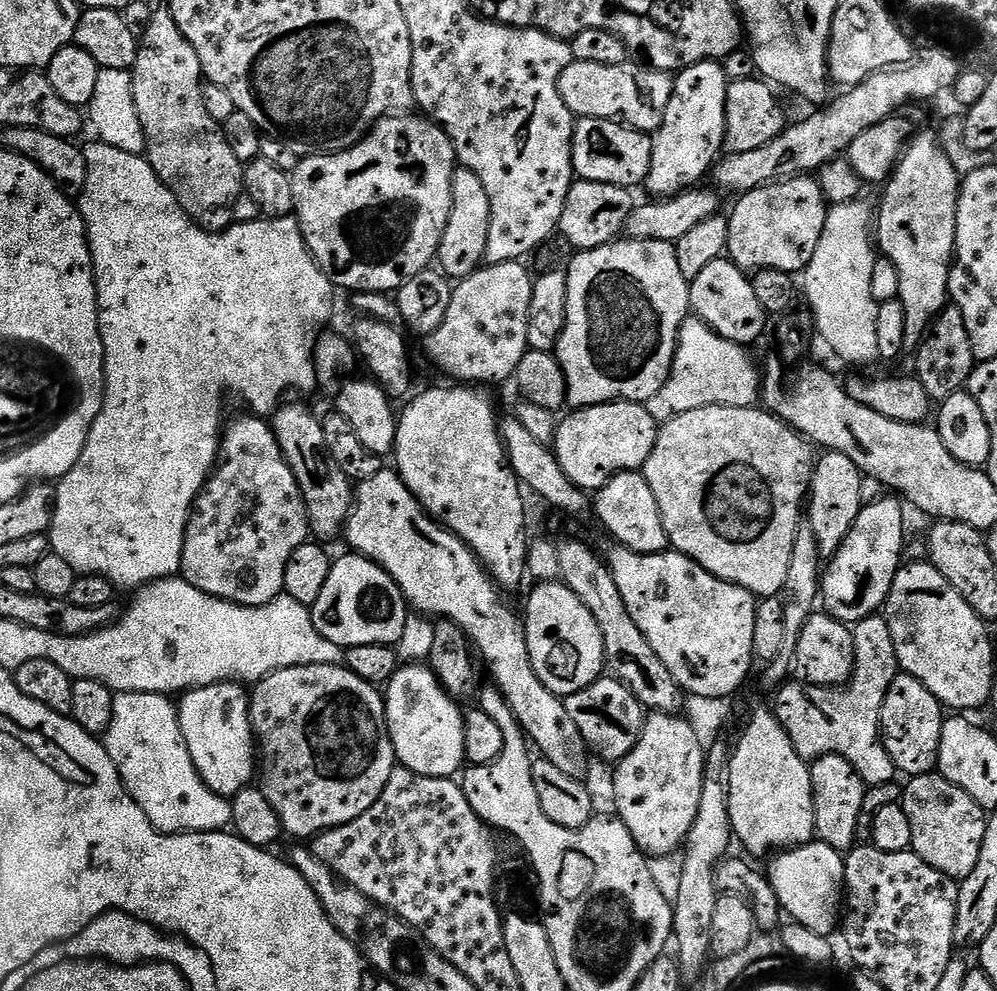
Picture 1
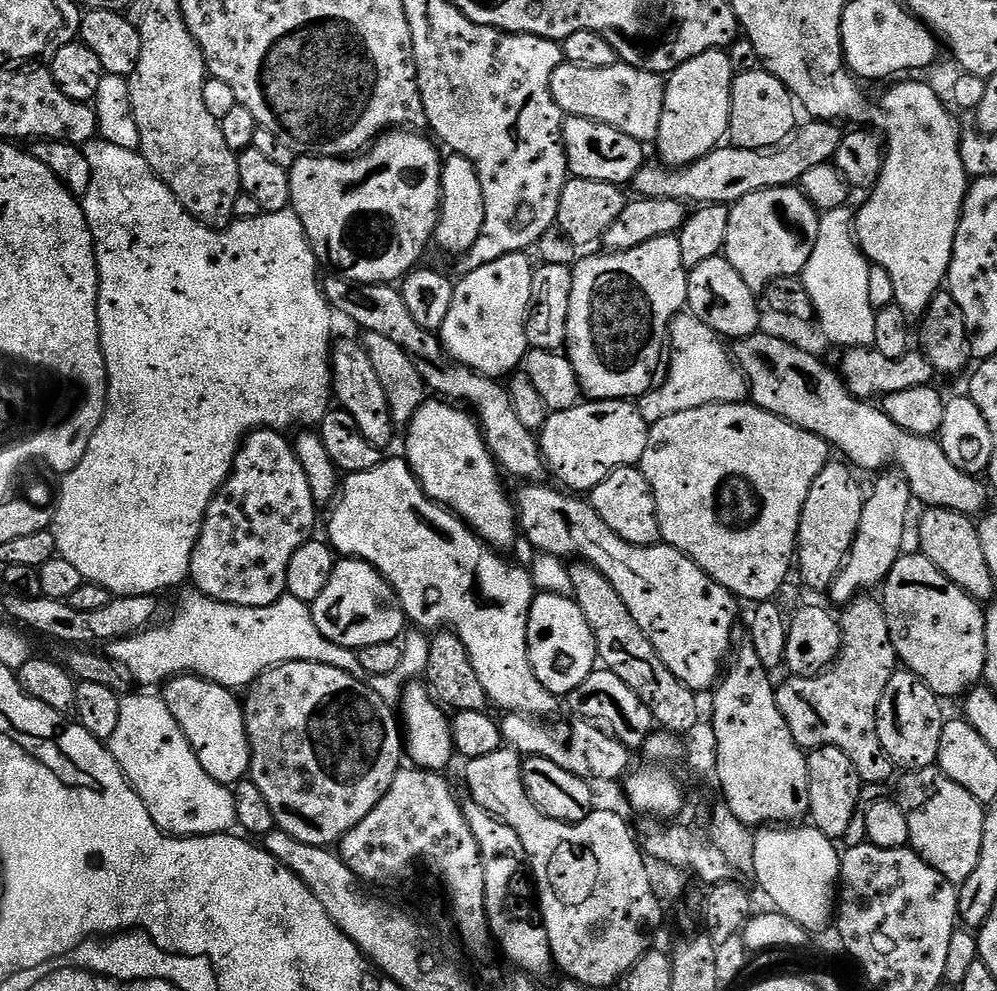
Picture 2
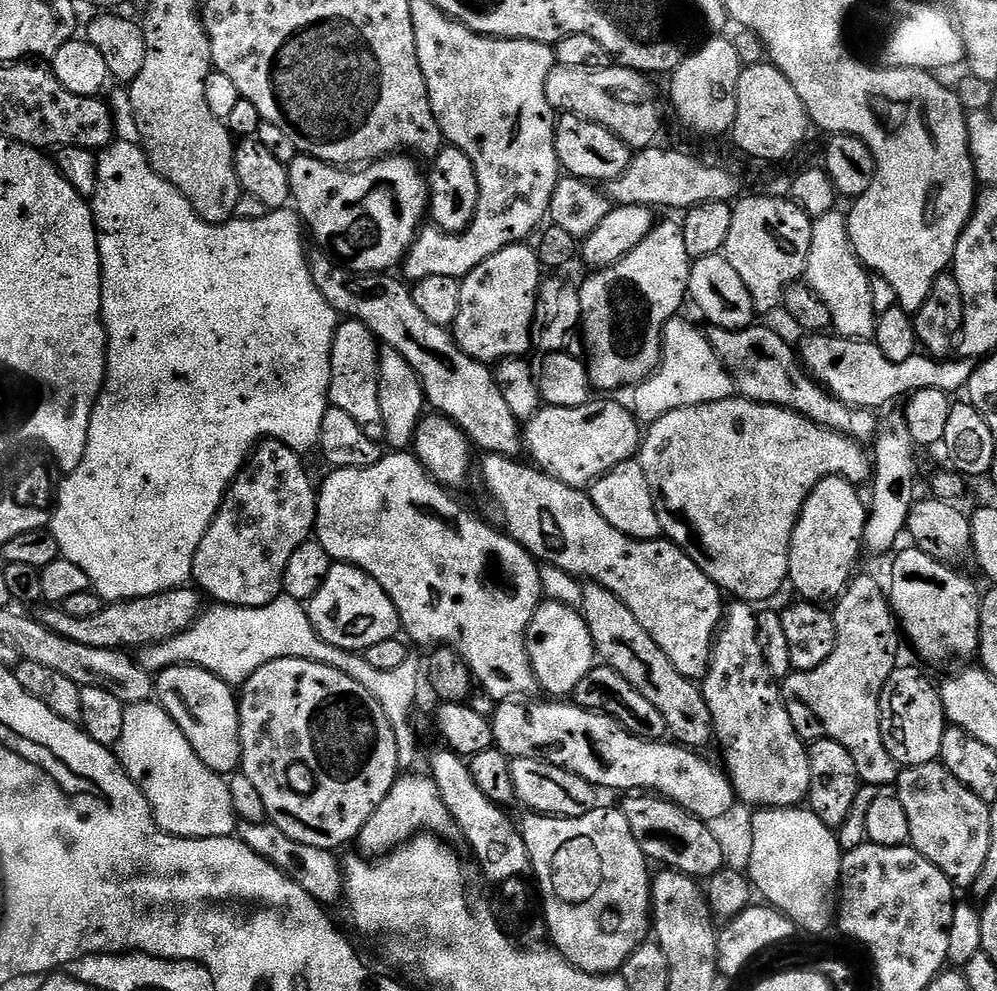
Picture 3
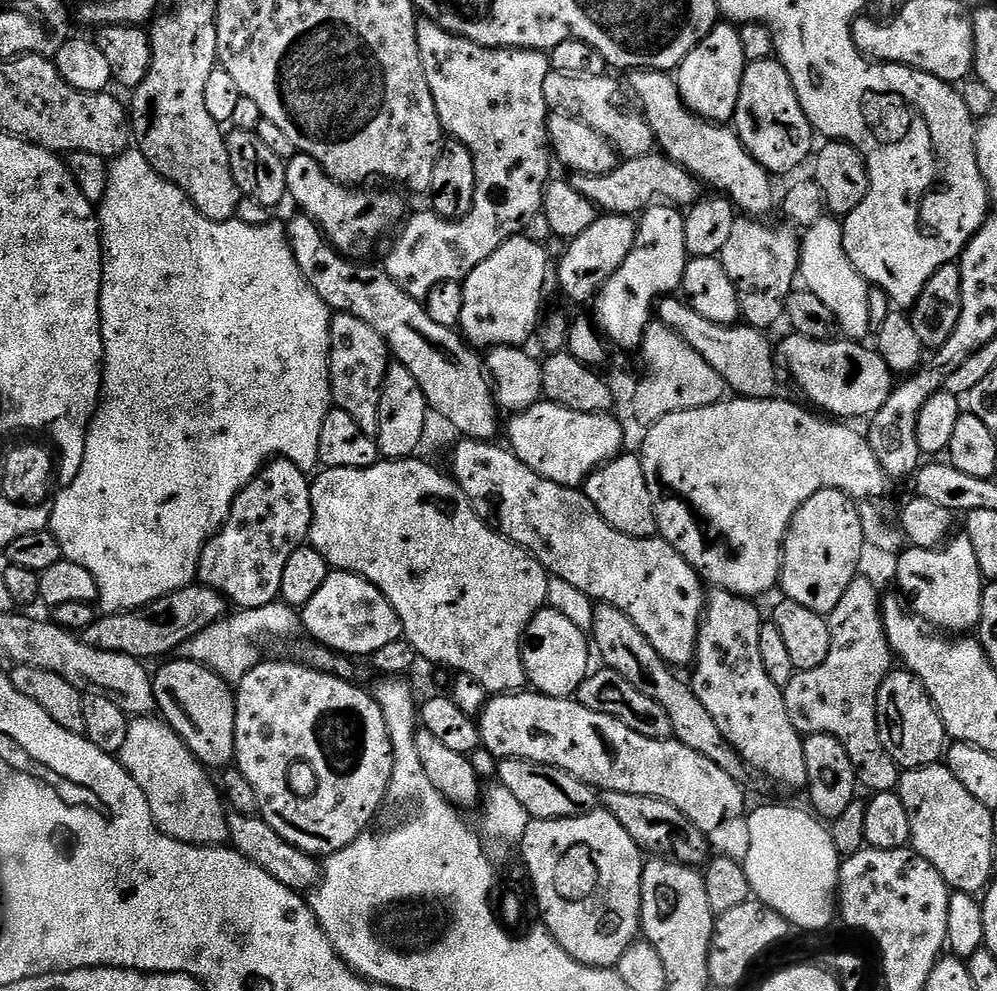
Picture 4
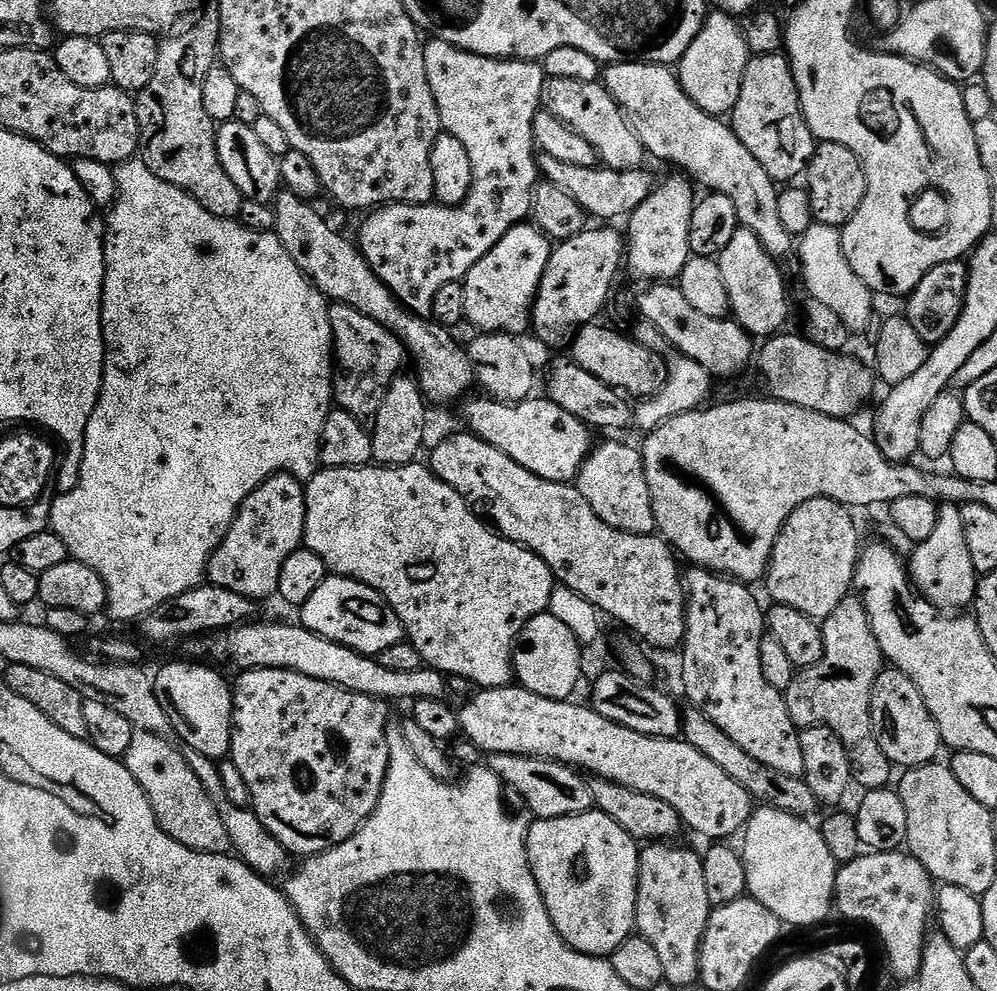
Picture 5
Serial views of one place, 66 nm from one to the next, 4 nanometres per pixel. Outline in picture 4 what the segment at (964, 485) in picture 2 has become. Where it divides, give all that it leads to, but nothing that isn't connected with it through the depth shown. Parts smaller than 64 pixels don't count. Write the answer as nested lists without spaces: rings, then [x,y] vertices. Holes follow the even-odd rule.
[[[664,298],[658,304],[658,320],[670,330],[674,330],[687,342],[718,374],[725,385],[732,388],[737,397],[746,400],[771,400],[780,388],[781,373],[778,371],[773,341],[768,341],[759,328],[715,324],[710,318],[702,318],[692,309],[692,305],[680,298]]]

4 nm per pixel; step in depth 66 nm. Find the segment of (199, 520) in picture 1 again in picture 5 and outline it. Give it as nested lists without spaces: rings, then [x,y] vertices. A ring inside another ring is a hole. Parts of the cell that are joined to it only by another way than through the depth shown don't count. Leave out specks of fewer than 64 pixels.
[[[288,472],[270,477],[242,502],[226,538],[214,550],[208,563],[207,583],[234,590],[246,598],[263,602],[267,596],[278,593],[278,574],[290,554],[298,551],[304,542],[306,526],[305,485]]]

